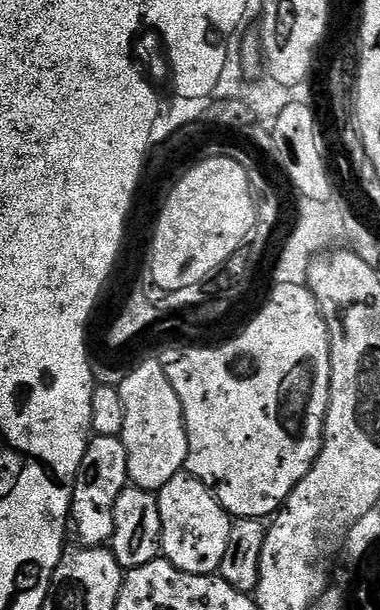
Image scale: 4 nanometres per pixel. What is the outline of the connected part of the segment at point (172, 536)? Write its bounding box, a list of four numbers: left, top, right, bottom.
[156,474,231,576]

